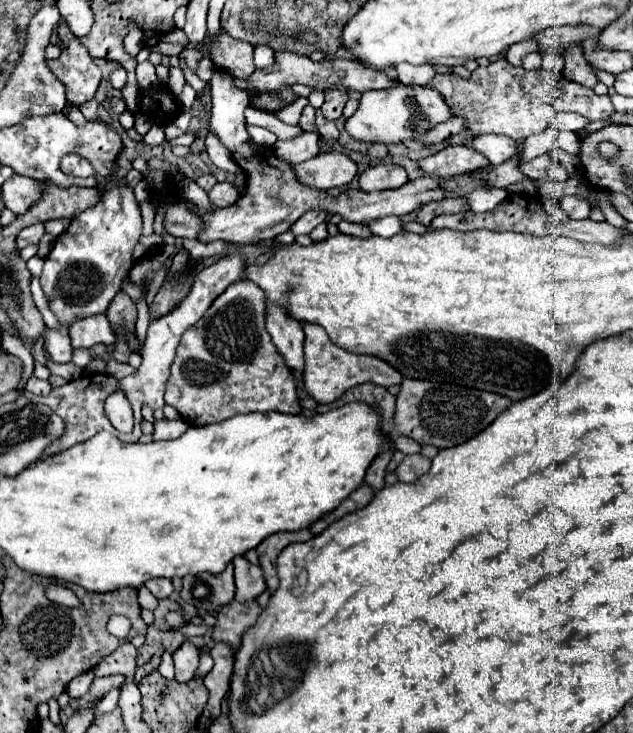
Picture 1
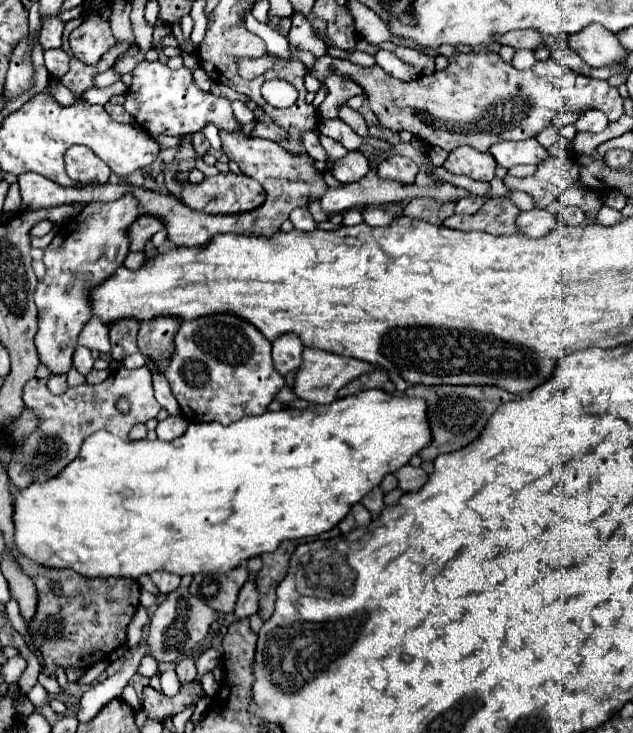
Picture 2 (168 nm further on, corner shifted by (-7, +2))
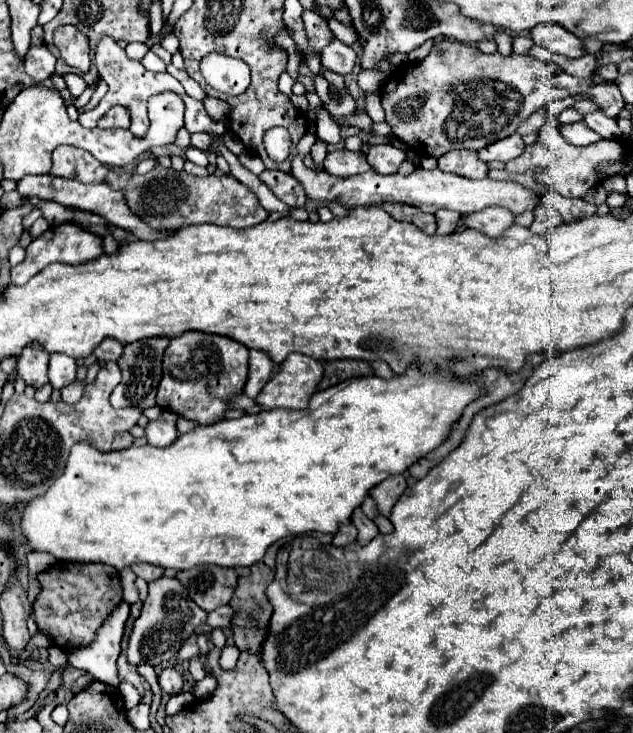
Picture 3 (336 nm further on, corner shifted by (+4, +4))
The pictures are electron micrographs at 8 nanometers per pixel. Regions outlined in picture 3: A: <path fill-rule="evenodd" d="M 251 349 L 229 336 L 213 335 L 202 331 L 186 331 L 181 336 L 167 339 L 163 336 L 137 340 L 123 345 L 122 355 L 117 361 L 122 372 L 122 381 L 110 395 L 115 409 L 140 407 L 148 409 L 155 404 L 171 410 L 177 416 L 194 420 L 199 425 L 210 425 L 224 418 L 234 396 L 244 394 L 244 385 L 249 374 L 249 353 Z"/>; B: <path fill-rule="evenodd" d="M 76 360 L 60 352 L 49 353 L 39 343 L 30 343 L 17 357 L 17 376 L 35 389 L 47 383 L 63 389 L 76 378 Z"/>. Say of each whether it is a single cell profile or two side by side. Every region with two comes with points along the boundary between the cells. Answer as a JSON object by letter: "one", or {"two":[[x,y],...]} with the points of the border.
{"A":{"two":[[170,339],[162,357],[162,375],[156,388],[156,403]]},"B":{"two":[[51,353],[47,364],[49,382]]}}

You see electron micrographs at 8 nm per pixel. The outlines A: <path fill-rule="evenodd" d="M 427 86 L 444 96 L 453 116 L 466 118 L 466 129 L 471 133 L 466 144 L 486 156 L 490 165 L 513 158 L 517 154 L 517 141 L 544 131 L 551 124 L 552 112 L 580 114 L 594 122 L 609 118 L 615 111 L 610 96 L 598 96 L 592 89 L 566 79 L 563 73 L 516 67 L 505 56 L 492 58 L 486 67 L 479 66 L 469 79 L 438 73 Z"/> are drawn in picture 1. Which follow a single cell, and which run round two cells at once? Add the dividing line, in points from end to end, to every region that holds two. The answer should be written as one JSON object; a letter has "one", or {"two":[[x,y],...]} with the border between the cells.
{"A":{"two":[[471,137],[476,134],[497,133],[507,135],[516,141]]}}

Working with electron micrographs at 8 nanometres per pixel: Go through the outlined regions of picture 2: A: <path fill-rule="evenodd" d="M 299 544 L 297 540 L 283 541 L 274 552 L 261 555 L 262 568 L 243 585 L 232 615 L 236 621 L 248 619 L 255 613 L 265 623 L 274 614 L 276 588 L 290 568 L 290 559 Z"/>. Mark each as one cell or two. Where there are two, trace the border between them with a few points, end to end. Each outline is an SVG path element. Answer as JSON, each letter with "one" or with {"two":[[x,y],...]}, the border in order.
{"A":{"two":[[254,575],[254,587],[258,593],[256,612]]}}

